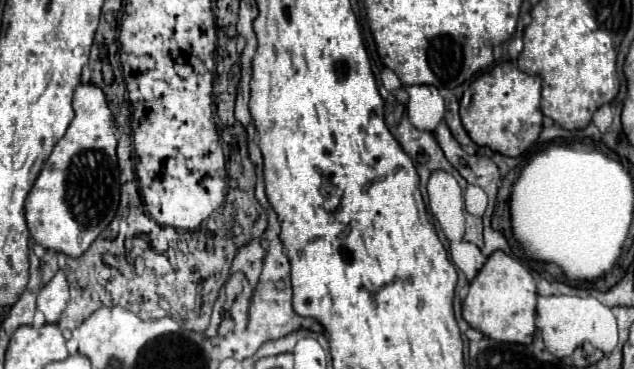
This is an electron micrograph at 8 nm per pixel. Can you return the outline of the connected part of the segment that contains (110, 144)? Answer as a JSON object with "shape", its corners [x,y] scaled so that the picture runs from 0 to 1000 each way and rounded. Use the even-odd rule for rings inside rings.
{"shape":[[[144,228],[121,233],[115,298],[118,314],[103,369],[87,390],[43,531],[39,585],[46,629],[58,661],[71,678],[121,699],[181,591],[191,499],[181,423],[185,369],[178,369],[181,320],[159,238]]]}

